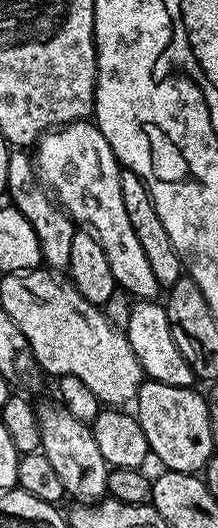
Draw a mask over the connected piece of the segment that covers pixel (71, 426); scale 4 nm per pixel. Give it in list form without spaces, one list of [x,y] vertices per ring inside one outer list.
[[[56,402],[44,405],[41,403],[36,414],[40,423],[40,451],[46,454],[46,458],[50,458],[65,493],[69,497],[73,496],[80,504],[95,504],[105,499],[110,469],[106,458],[102,458],[98,445],[94,443],[91,427],[78,422],[78,418],[70,414],[70,410]]]

